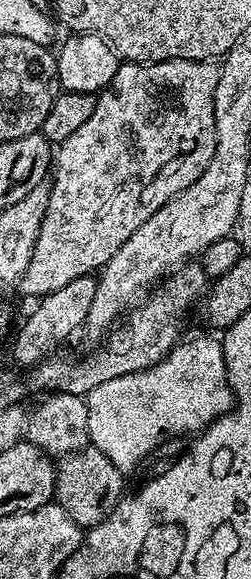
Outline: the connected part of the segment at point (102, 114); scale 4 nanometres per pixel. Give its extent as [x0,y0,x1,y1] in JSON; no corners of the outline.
[19,60,221,298]

